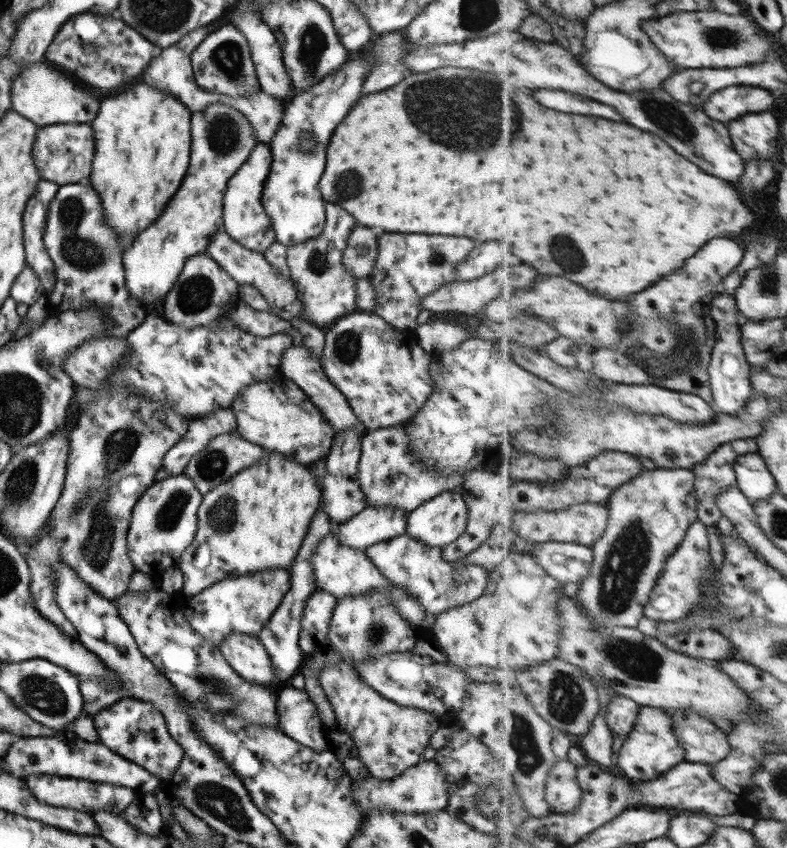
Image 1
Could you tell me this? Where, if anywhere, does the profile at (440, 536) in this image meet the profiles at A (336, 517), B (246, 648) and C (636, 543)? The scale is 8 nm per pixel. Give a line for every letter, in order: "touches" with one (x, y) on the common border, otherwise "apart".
A: apart
B: apart
C: apart

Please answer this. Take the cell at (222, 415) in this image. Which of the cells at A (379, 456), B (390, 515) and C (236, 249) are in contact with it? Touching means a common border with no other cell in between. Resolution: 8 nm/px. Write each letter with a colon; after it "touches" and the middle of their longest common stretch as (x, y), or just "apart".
A: apart
B: apart
C: apart

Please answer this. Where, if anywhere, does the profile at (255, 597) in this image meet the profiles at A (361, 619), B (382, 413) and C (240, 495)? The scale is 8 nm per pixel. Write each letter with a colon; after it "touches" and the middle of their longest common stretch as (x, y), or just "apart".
A: apart
B: apart
C: touches (253, 571)

